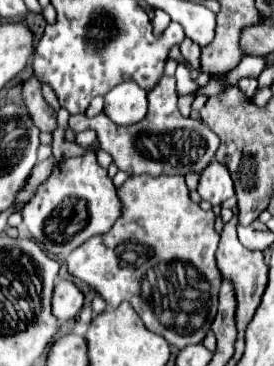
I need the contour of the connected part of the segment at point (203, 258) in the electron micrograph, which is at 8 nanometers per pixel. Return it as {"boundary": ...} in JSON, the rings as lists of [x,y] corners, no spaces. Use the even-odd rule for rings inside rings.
{"boundary":[[[183,175],[129,177],[117,189],[117,195],[127,195],[127,205],[121,207],[121,217],[115,221],[111,231],[91,237],[87,243],[69,253],[69,273],[91,285],[107,301],[107,309],[115,309],[121,301],[129,301],[137,315],[147,323],[147,327],[163,333],[169,345],[183,349],[193,343],[201,343],[209,333],[209,325],[217,313],[217,293],[223,281],[215,263],[215,251],[219,243],[219,233],[213,229],[215,213],[203,211],[197,203],[191,201]],[[151,279],[163,279],[163,307],[159,307],[155,301],[157,289],[153,289]]]}

